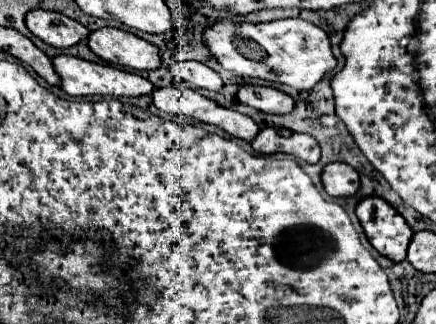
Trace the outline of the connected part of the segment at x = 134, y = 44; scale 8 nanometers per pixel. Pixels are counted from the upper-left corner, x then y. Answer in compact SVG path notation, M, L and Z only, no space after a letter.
M119 28L95 30L87 36L87 42L89 48L109 64L133 70L155 70L161 66L157 46Z

